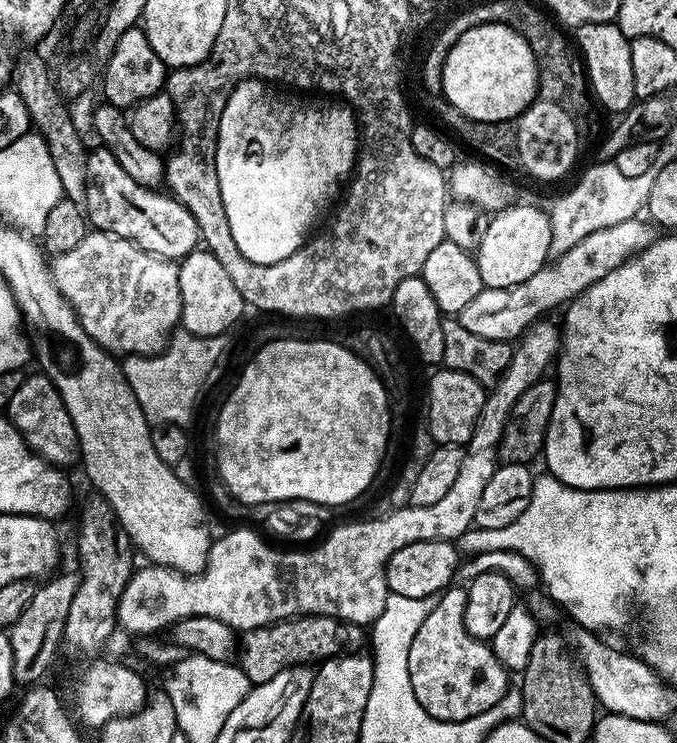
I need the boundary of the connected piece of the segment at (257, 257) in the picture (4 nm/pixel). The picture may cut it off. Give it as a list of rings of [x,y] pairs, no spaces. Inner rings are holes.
[[[258,79],[244,80],[236,86],[228,96],[226,106],[220,115],[220,125],[218,126],[218,138],[214,149],[214,159],[216,161],[216,173],[218,174],[218,186],[222,194],[222,206],[226,206],[226,222],[230,226],[230,234],[234,234],[234,246],[252,264],[273,264],[282,262],[282,258],[290,258],[290,254],[297,252],[299,248],[313,235],[312,227],[316,224],[316,219],[327,210],[332,204],[332,199],[336,195],[339,197],[342,192],[340,179],[351,177],[356,167],[356,157],[360,146],[360,130],[358,127],[358,116],[347,103],[339,102],[335,104],[335,99],[320,98],[324,100],[307,100],[307,95],[292,94],[296,96],[283,96],[280,92],[275,92],[275,87],[269,86],[265,81]]]

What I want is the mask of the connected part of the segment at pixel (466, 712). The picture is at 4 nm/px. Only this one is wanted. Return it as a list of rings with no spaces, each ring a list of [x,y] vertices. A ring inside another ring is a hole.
[[[449,586],[439,593],[434,610],[430,610],[418,634],[407,641],[406,651],[408,653],[408,673],[410,674],[410,686],[414,690],[414,698],[430,714],[439,720],[446,722],[458,722],[466,718],[474,718],[474,714],[482,714],[490,710],[490,706],[498,703],[510,687],[510,673],[508,669],[494,658],[491,643],[479,640],[470,635],[466,630],[464,615],[466,614],[466,598],[468,597],[467,587]]]

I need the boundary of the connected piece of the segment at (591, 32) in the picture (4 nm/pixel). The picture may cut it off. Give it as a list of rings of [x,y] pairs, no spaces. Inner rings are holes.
[[[614,22],[611,24],[582,24],[575,29],[574,44],[578,49],[585,69],[591,95],[595,103],[608,112],[623,114],[636,103],[634,90],[634,65],[630,62],[631,40]],[[600,103],[600,104],[599,104]]]

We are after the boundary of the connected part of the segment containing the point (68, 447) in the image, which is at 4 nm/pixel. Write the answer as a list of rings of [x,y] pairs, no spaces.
[[[43,374],[25,375],[22,386],[18,386],[14,398],[10,398],[6,415],[37,456],[57,466],[77,463],[80,455],[78,434],[74,430],[74,422],[70,422],[70,414],[50,377]]]

